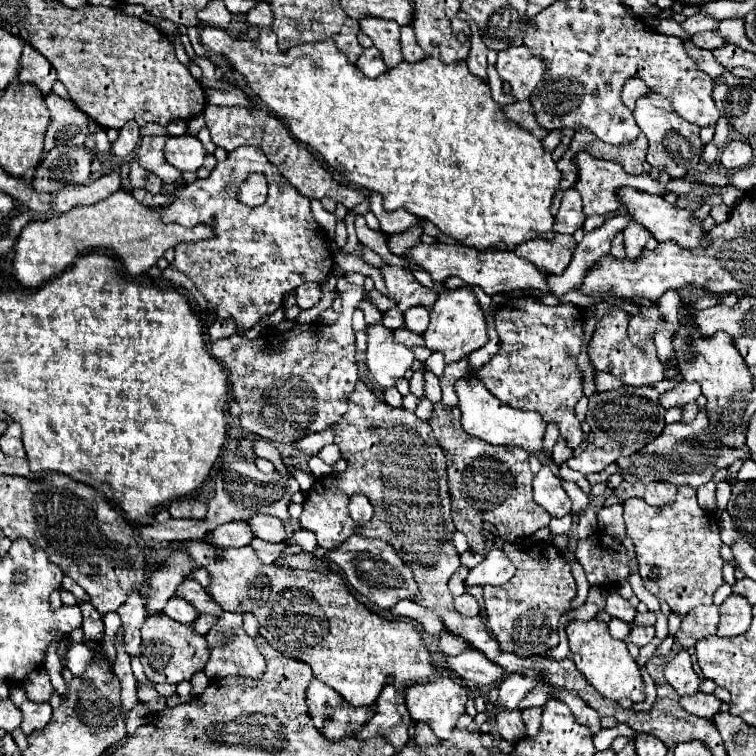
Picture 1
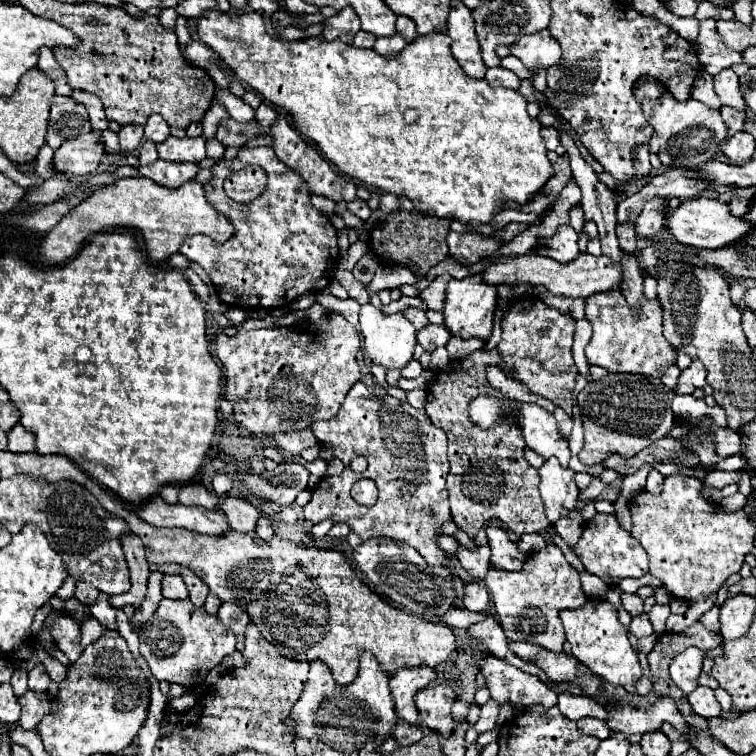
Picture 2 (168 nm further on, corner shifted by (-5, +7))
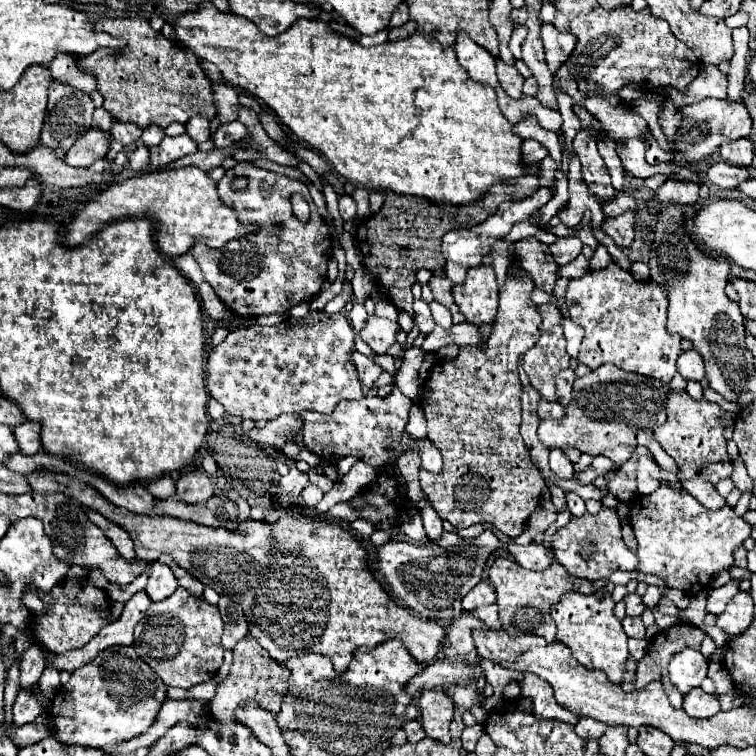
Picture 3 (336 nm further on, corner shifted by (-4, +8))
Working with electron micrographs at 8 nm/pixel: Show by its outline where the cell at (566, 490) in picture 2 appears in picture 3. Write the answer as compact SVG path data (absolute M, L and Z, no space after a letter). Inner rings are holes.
M553 449L553 451L551 451L551 455L549 455L549 465L551 465L551 471L553 471L559 479L573 479L573 475L575 475L571 461L565 457L565 453L563 453L561 449Z

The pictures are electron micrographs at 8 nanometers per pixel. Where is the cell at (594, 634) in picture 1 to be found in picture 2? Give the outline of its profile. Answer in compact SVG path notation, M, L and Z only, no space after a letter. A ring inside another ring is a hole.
M588 600L584 606L574 610L558 612L562 626L566 630L566 642L570 644L572 656L576 656L584 666L604 678L614 686L634 686L642 672L638 664L638 654L632 650L628 640L628 630L620 624L616 608L606 600Z

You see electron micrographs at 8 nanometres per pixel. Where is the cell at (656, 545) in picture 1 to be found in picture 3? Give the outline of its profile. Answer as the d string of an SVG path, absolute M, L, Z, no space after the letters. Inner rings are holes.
M667 483L651 495L637 497L629 505L629 521L637 539L637 569L661 577L687 595L705 591L717 573L733 567L733 551L751 535L751 525L733 507L709 511L685 489L677 491Z

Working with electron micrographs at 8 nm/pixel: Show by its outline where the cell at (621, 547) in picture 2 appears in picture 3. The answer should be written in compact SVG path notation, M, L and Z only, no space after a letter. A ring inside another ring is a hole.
M603 507L597 515L585 513L583 517L571 517L571 521L553 535L553 549L557 561L579 579L597 581L607 579L615 571L635 571L639 557L621 539L621 521L615 509Z

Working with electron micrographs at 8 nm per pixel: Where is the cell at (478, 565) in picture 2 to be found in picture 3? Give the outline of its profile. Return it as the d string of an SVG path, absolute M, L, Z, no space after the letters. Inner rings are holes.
M419 505L419 511L421 511L421 519L423 519L423 525L425 525L425 531L427 531L429 539L439 541L441 535L445 533L441 517L433 509L429 509L429 505Z

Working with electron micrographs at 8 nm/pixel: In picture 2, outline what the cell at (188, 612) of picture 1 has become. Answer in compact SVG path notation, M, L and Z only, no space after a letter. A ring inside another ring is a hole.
M164 574L164 578L162 578L162 596L172 598L172 600L188 598L188 590L186 590L186 584L182 582L182 576Z

